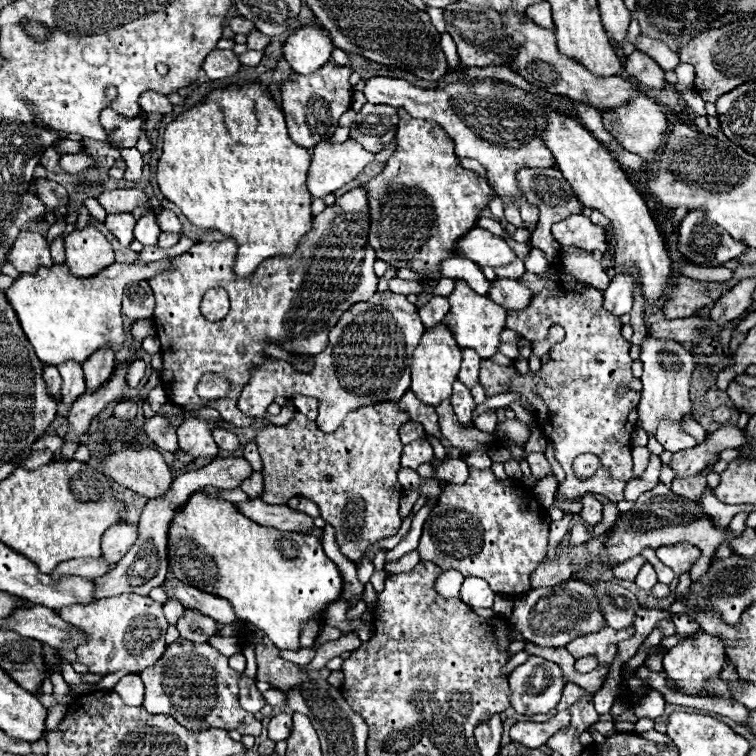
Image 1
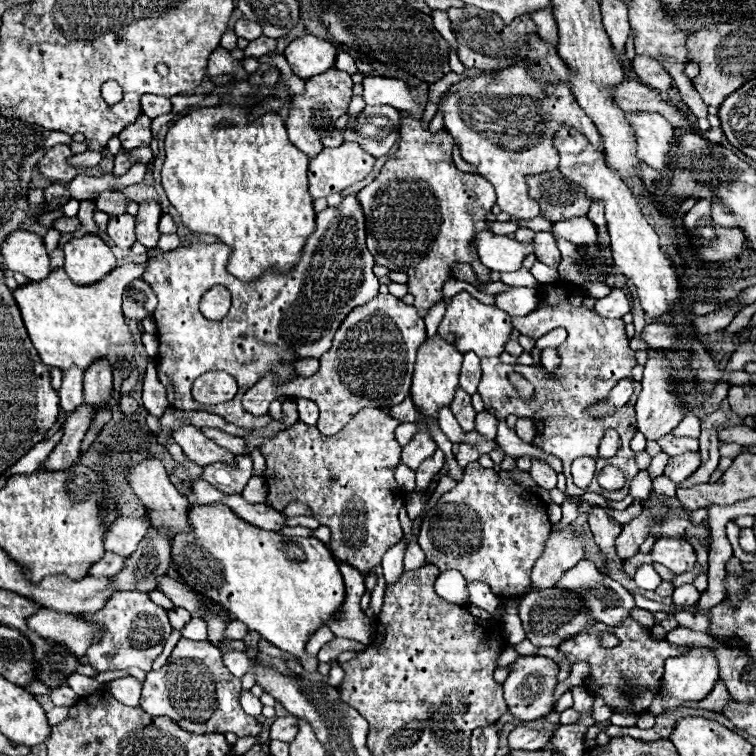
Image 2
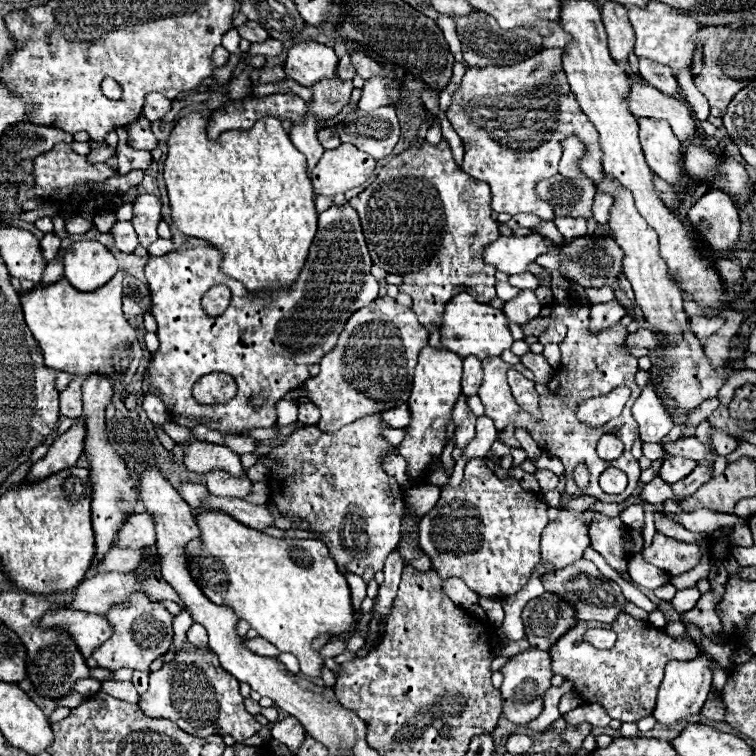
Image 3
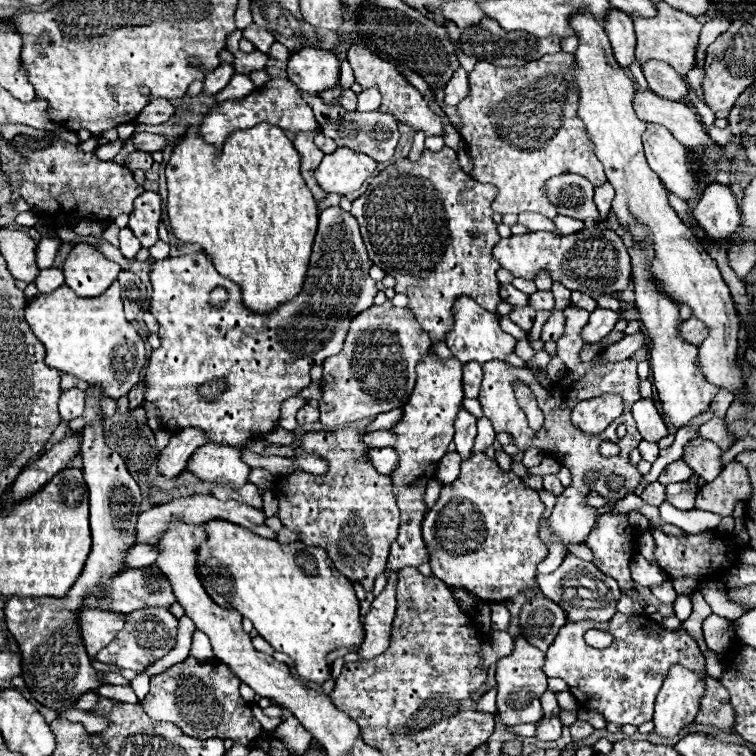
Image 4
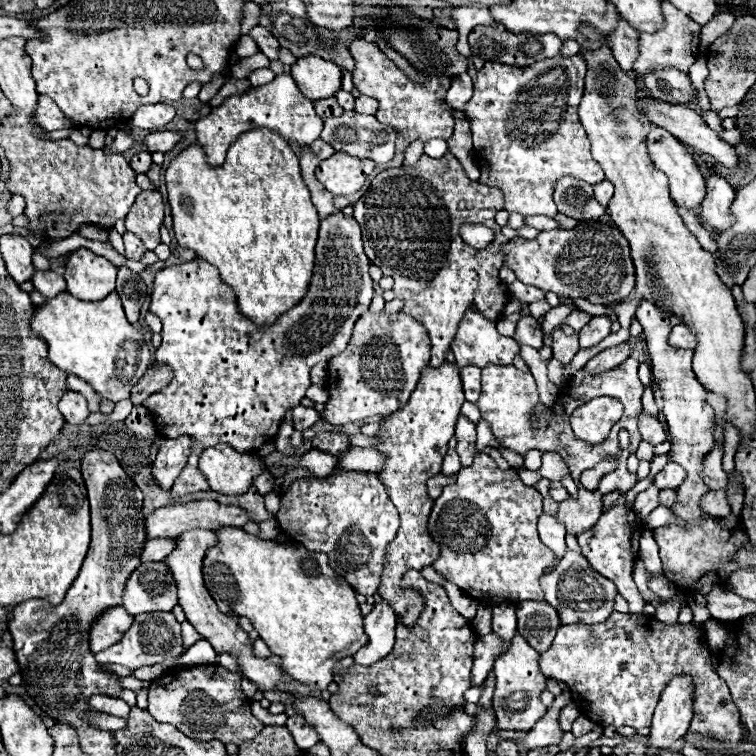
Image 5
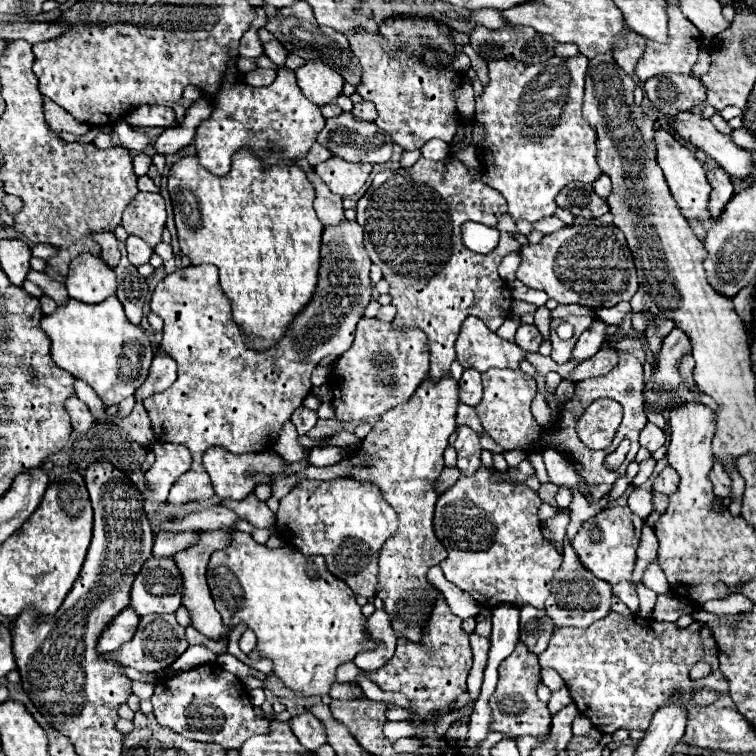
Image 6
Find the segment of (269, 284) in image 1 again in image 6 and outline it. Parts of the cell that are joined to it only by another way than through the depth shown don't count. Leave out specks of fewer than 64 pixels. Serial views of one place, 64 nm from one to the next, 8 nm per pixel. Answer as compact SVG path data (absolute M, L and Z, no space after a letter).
M346 220L340 226L324 228L316 294L304 308L304 312L294 318L288 334L264 354L248 350L244 346L244 334L232 320L230 302L220 288L216 266L188 266L168 274L156 286L150 300L150 308L154 314L164 318L164 338L160 342L160 348L176 360L178 378L168 390L146 398L144 408L150 416L150 428L156 442L182 444L192 452L192 468L182 474L170 488L170 504L180 508L188 502L210 500L214 496L214 488L202 466L202 456L206 450L220 446L232 454L248 454L262 452L278 440L282 426L310 394L310 376L318 362L326 356L340 356L344 350L348 350L348 346L352 346L356 324L372 298L372 282L368 278L370 264L370 256L364 248L364 232L358 222Z

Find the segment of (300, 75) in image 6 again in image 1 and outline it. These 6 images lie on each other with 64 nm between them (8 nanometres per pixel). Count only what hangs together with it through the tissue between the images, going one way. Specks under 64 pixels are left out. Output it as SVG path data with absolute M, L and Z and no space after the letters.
M300 28L288 36L282 54L296 74L320 70L332 58L334 44L324 28Z

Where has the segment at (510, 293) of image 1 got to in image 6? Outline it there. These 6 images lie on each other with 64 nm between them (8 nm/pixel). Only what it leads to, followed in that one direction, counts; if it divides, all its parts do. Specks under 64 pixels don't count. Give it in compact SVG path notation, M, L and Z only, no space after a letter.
M524 324L518 328L516 332L516 340L514 340L524 352L538 352L538 346L542 342L542 334L538 332L538 328L534 324Z

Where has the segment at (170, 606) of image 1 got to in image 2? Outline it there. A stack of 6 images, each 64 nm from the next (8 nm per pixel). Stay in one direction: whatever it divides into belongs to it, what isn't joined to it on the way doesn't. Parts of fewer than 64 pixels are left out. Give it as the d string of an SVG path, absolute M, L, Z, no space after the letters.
M174 608L174 610L170 610L170 612L168 612L168 618L170 618L172 628L174 628L174 630L181 631L182 628L184 628L184 624L186 624L186 620L188 620L188 618L192 618L192 614L190 614L188 610Z

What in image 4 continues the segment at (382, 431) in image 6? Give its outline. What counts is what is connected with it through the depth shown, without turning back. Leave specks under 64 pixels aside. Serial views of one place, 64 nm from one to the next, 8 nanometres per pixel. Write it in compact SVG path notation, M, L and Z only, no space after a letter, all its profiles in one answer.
M426 354L418 364L416 372L418 372L418 380L408 404L404 404L402 408L400 422L388 428L388 432L398 436L396 444L392 446L398 452L398 466L388 476L392 480L392 492L396 496L402 522L396 542L390 546L386 572L388 570L400 572L406 566L420 566L430 560L428 548L422 540L422 520L428 512L424 504L424 490L426 490L426 482L436 474L440 458L446 454L446 448L454 438L454 418L464 400L462 364L456 362L454 358L442 360L434 354Z

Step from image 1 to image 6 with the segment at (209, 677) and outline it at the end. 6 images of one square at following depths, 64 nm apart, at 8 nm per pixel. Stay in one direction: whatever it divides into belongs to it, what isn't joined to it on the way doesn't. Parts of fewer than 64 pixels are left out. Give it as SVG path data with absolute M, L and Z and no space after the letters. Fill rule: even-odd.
M218 662L196 666L188 672L180 672L170 680L156 684L152 696L154 716L160 726L182 734L188 740L220 744L226 752L240 750L242 744L256 734L268 734L270 720L254 712L248 692L240 678L226 672ZM194 706L216 706L216 708L194 708Z

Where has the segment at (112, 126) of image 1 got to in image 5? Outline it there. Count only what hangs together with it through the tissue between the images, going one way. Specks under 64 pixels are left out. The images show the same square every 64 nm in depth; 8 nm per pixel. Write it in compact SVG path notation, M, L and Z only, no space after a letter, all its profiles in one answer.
M162 130L162 132L154 132L150 136L144 138L144 146L150 152L170 152L178 142L182 142L182 132L174 132L174 130Z

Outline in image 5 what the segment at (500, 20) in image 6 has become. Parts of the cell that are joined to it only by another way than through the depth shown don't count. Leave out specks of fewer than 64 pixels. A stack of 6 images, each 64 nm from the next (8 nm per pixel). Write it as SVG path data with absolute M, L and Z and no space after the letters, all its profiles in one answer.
M464 6L464 8L452 8L450 14L452 14L452 18L456 20L456 24L458 24L458 32L460 32L458 52L464 54L464 56L468 56L468 58L472 58L472 60L474 60L474 68L480 70L482 64L484 64L484 60L476 58L476 56L470 52L470 46L468 46L466 36L468 36L468 32L470 32L474 26L478 26L478 24L482 24L482 26L494 26L494 24L498 24L498 22L490 16L490 10L488 10L486 6Z

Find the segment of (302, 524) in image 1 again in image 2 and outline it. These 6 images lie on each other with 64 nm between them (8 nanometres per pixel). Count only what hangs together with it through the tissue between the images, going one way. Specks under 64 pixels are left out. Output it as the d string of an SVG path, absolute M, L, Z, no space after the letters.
M238 494L226 496L224 500L220 500L220 504L228 506L244 522L248 522L256 528L262 528L262 530L278 530L284 526L284 520L286 520L286 516L282 512L270 508L268 504L250 504Z

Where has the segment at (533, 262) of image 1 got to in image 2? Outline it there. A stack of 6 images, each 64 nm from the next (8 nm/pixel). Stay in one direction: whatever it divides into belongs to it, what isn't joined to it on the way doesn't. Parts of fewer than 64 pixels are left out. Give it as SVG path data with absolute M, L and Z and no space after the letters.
M534 262L534 266L530 268L530 272L534 274L534 278L540 282L540 284L552 284L556 278L558 278L558 272L542 262Z

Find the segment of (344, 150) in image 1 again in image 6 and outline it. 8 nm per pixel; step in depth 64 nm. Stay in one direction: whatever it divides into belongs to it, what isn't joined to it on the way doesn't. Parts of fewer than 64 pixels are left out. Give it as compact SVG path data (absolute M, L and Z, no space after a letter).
M330 158L326 162L320 162L314 170L334 194L352 196L366 184L372 172L372 164L352 164L340 158Z

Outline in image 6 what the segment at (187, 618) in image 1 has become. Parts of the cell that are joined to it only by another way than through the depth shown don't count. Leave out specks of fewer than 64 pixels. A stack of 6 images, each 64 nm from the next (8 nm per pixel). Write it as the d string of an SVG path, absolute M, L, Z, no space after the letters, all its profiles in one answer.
M188 646L188 650L170 666L170 670L174 674L178 674L178 672L186 672L186 670L192 670L200 664L214 662L214 660L216 660L216 656L206 646Z

